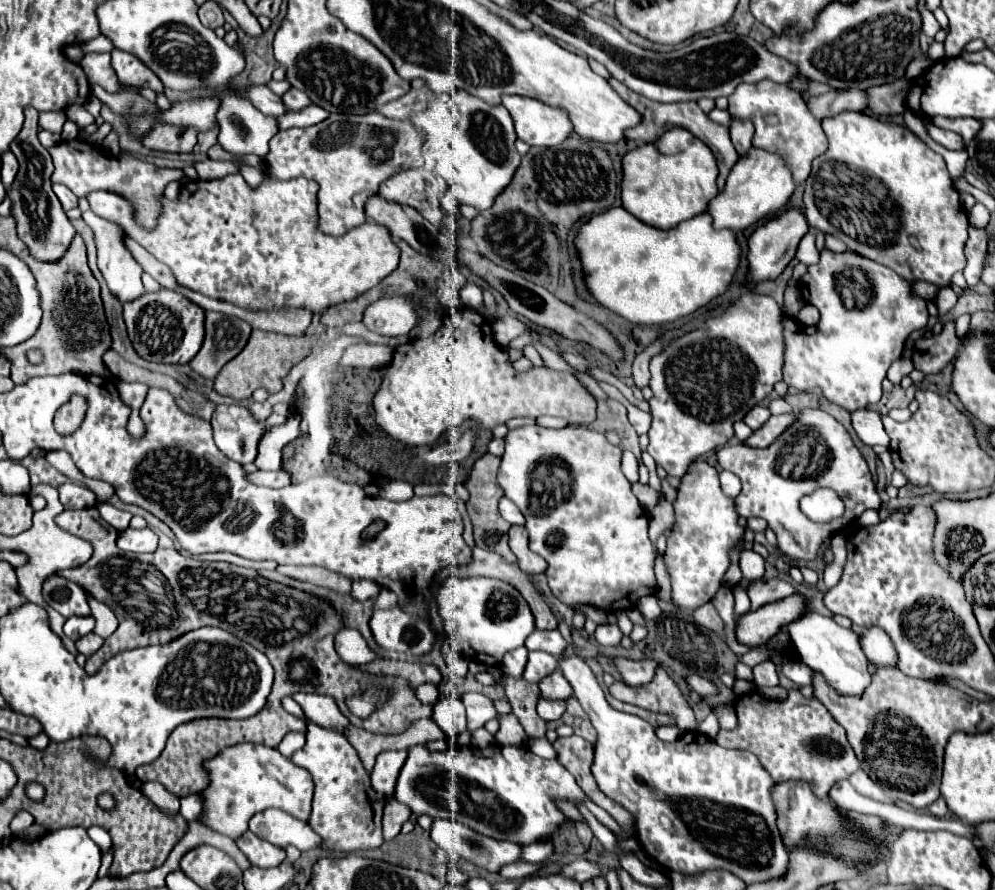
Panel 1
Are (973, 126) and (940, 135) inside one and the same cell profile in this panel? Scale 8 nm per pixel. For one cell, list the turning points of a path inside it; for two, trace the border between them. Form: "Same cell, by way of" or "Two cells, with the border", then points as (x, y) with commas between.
Two cells, with the border (933, 124), (937, 127), (941, 127), (941, 129), (948, 129), (954, 131), (955, 133), (958, 133), (963, 138), (965, 145)

